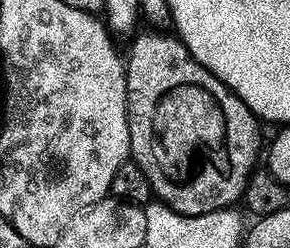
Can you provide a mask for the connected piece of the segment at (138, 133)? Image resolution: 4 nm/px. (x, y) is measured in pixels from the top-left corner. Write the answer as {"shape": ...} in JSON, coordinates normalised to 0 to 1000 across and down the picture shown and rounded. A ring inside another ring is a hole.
{"shape":[[[500,117],[490,141],[462,137],[455,145],[459,177],[445,190],[445,222],[431,238],[431,323],[438,327],[438,456],[445,460],[445,621],[455,653],[493,681],[493,698],[514,734],[517,774],[569,831],[590,839],[621,867],[710,867],[731,851],[769,851],[807,831],[803,815],[828,806],[845,778],[845,750],[859,742],[859,718],[872,706],[879,677],[893,657],[893,629],[907,609],[907,560],[900,577],[900,528],[893,484],[876,464],[872,444],[824,395],[824,387],[793,367],[772,335],[728,298],[728,290],[686,262],[666,242],[662,214],[638,194],[634,173],[607,137],[552,141],[552,121]]]}

